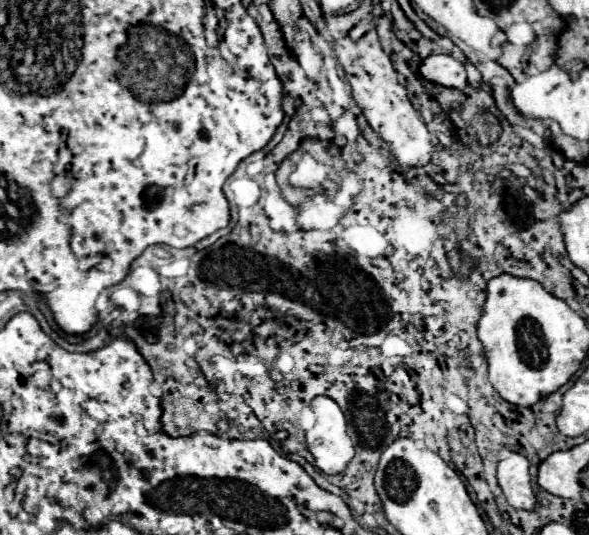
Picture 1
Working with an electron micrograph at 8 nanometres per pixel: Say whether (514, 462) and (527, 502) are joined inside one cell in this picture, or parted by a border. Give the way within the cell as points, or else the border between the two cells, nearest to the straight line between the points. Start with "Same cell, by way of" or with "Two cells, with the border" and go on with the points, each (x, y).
Same cell, by way of (513, 485)

